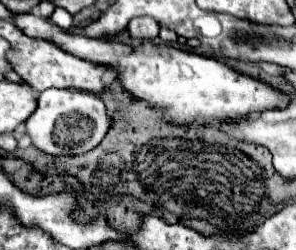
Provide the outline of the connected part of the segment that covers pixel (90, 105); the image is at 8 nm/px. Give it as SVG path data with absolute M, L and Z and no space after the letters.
M50 88L38 96L38 108L26 120L26 134L32 138L32 144L50 156L60 156L62 152L84 154L100 144L110 126L110 116L104 102L86 92L70 92Z

